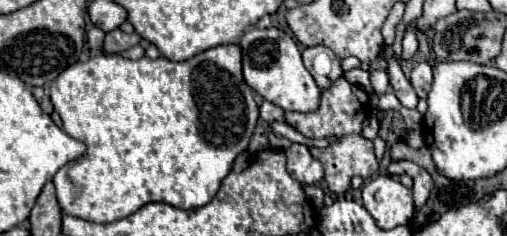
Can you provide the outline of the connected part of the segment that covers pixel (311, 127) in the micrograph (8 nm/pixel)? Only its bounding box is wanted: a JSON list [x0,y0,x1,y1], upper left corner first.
[286,76,370,138]

